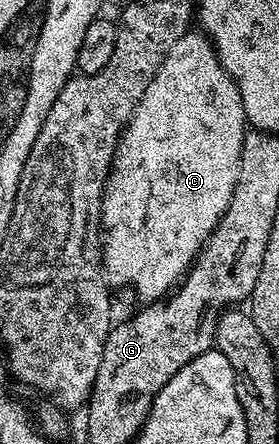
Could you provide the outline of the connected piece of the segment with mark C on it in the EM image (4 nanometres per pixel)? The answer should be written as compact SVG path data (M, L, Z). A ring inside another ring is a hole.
M189 32L181 36L181 40L177 40L177 44L169 48L169 56L165 56L161 68L157 68L157 76L149 80L149 88L145 88L141 100L135 105L135 111L131 114L130 120L125 123L123 133L119 135L119 147L115 150L115 159L111 161L111 170L107 174L101 215L101 253L103 272L112 287L132 286L136 296L143 298L144 303L148 303L166 298L187 277L191 263L217 228L225 208L229 208L229 200L233 196L233 188L237 184L237 172L241 164L241 144L248 129L248 120L243 111L243 101L237 84L229 76L229 72L225 72L225 68L215 54L215 47L212 46L207 35L202 32Z

